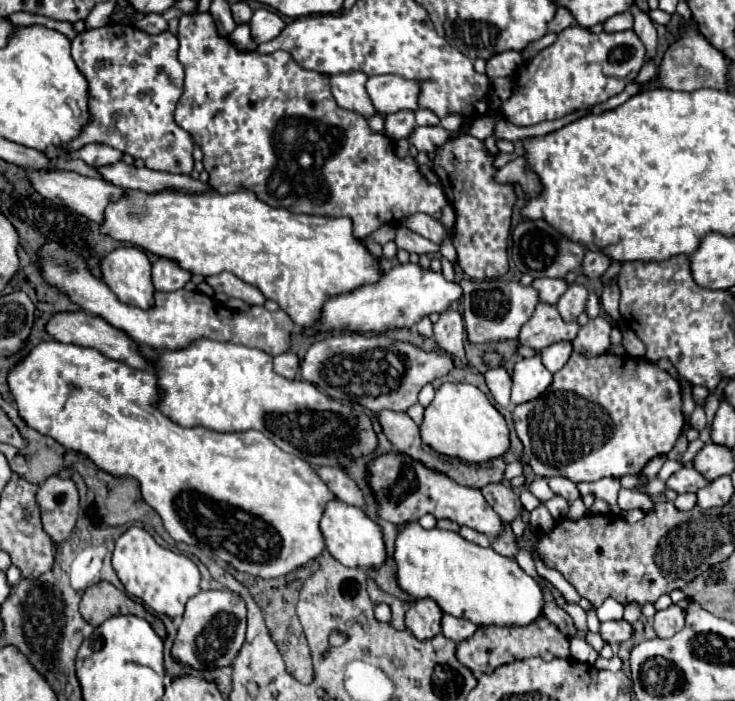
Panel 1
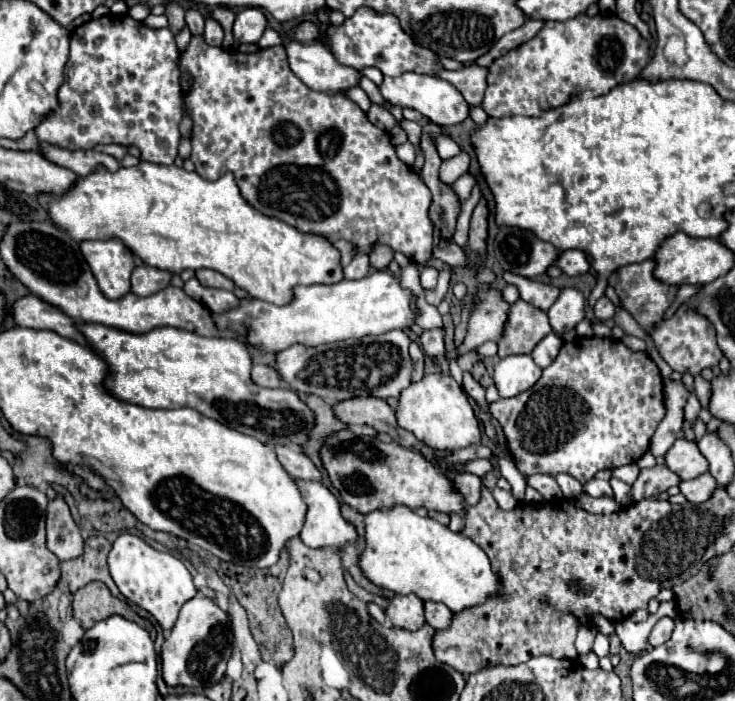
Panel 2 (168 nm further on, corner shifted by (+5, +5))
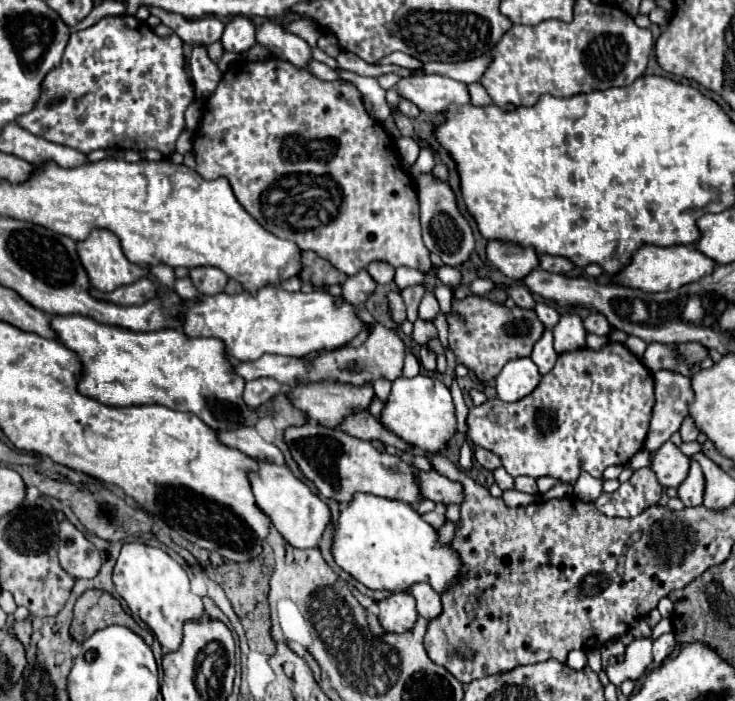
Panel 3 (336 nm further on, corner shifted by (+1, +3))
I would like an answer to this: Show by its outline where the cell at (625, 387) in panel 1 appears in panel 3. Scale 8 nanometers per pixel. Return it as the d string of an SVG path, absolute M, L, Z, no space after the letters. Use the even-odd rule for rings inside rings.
M608 342L602 350L594 352L590 348L582 348L582 350L574 350L574 352L566 352L566 354L560 354L554 368L542 376L540 384L536 386L536 390L532 394L528 394L526 398L514 402L514 404L508 404L508 402L502 402L498 398L494 400L486 400L484 404L480 406L472 406L470 412L468 412L468 418L466 418L466 426L468 426L468 432L466 432L466 438L474 444L474 446L482 446L490 452L494 452L502 466L506 468L506 472L510 476L532 476L532 478L540 478L540 476L552 476L556 480L562 480L562 482L570 482L574 484L578 474L582 470L586 470L588 474L592 474L594 478L602 478L602 472L608 468L608 466L624 466L630 456L634 452L638 452L646 440L646 434L648 434L648 426L650 426L650 418L652 418L652 406L654 406L654 380L652 380L652 374L650 370L624 346L624 344L618 344L618 342Z

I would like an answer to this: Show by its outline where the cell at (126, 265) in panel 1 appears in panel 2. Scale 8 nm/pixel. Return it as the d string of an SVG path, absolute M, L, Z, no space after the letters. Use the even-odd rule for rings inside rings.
M86 240L80 250L98 280L100 290L110 300L118 300L130 292L130 276L134 270L134 254L118 240Z

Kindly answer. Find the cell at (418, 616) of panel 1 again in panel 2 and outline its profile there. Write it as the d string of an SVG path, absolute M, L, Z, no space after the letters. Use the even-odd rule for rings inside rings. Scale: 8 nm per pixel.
M416 594L408 596L394 596L390 600L390 606L386 608L386 614L398 628L406 630L420 630L426 620L424 620L424 602Z

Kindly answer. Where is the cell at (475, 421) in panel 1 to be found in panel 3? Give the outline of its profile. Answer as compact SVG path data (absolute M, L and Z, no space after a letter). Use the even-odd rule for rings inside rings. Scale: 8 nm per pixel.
M418 374L414 378L400 376L398 380L392 382L392 390L388 394L388 400L384 402L378 422L404 442L414 444L428 454L434 454L446 446L446 442L454 436L456 430L456 416L450 390L434 376L424 374Z

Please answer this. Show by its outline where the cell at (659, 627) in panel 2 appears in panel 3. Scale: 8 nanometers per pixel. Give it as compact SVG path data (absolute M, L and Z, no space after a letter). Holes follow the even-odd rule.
M672 632L662 634L662 636L654 642L654 648L652 648L652 652L654 652L654 664L660 664L662 660L666 660L666 658L670 656L670 652L674 650L674 646L676 646L674 634L672 634Z

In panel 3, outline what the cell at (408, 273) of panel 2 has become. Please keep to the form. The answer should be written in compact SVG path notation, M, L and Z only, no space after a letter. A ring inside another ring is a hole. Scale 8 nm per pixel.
M416 320L414 322L414 332L412 332L412 340L418 344L424 344L430 336L436 336L436 328L430 322L424 320Z

